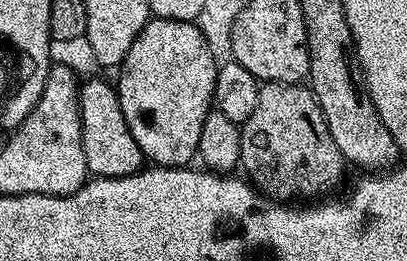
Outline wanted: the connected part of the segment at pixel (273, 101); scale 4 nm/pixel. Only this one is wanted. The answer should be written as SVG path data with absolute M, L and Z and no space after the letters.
M260 83L257 110L241 125L239 137L239 162L242 171L247 171L246 179L276 202L323 198L334 193L331 191L343 180L345 161L341 150L333 142L329 126L325 126L325 114L321 114L317 98L302 83Z

